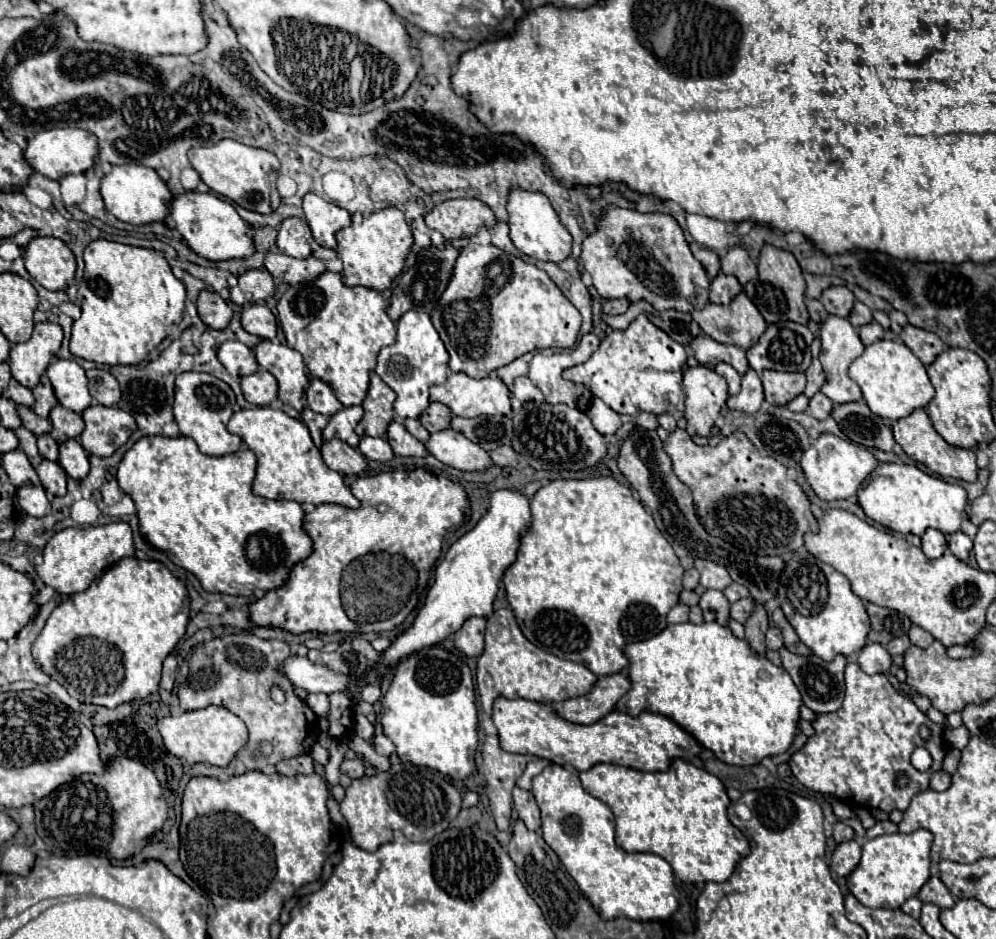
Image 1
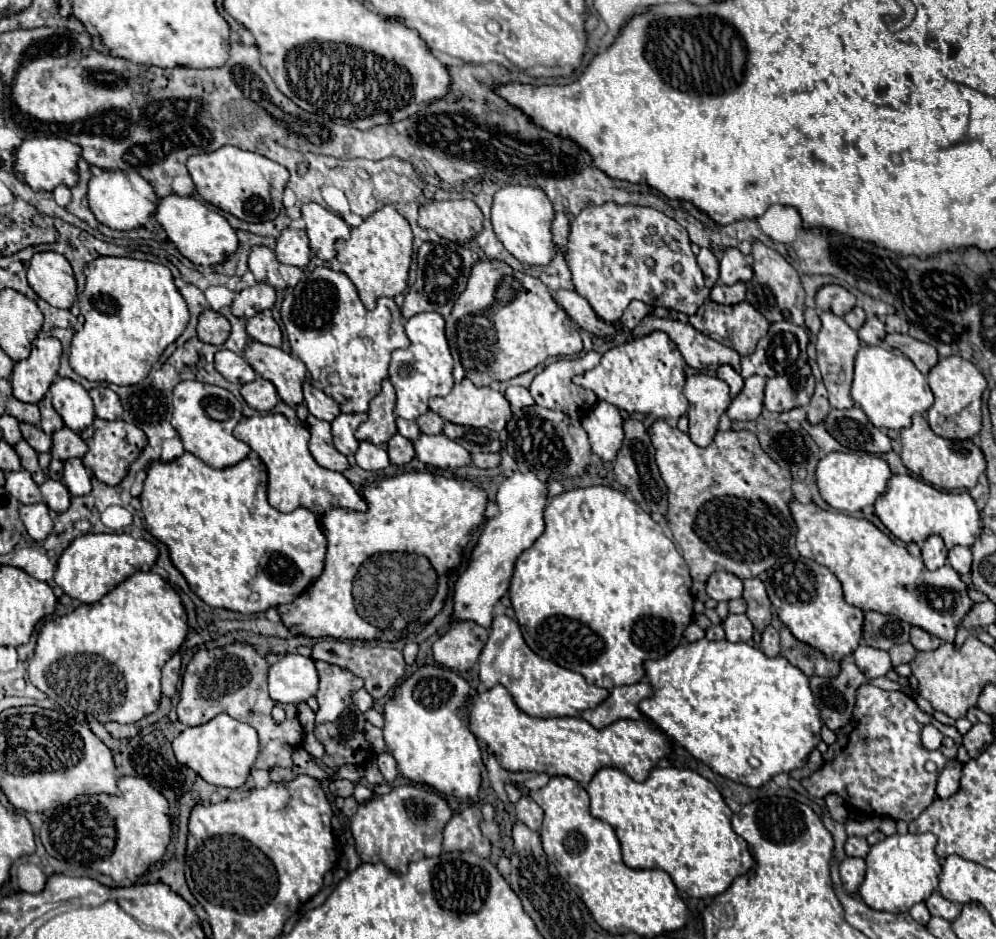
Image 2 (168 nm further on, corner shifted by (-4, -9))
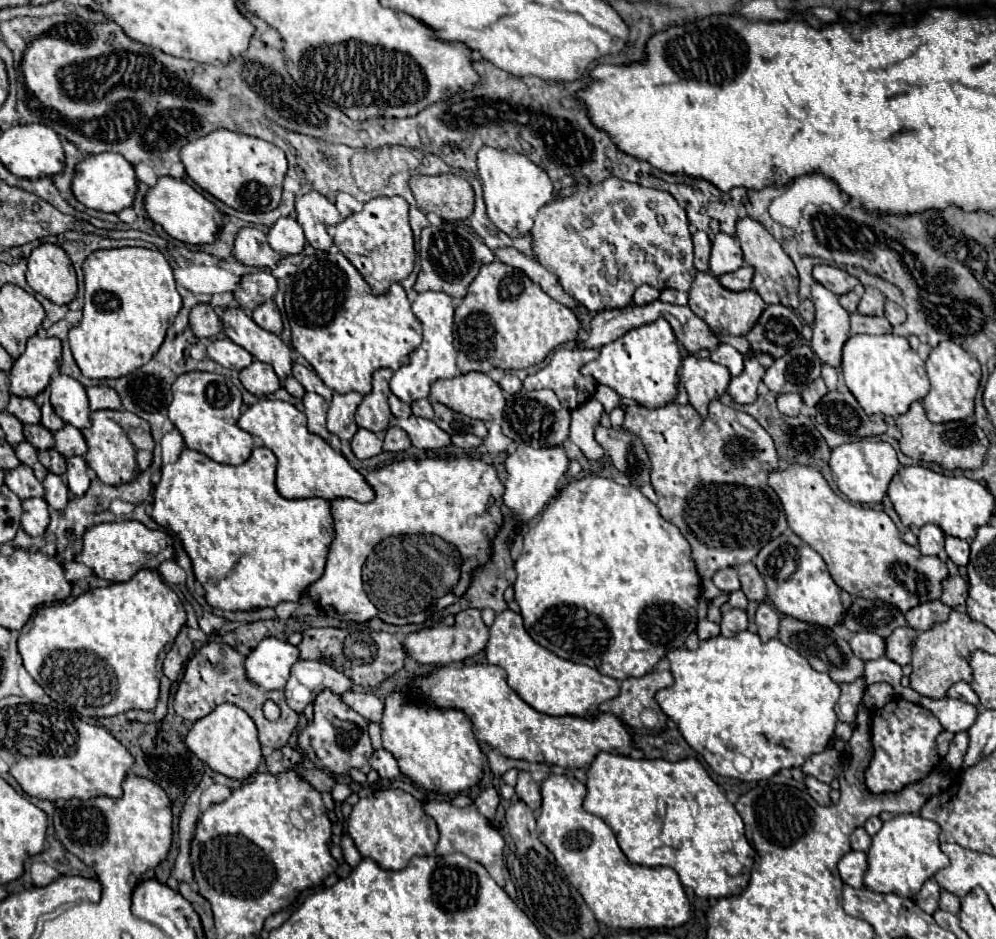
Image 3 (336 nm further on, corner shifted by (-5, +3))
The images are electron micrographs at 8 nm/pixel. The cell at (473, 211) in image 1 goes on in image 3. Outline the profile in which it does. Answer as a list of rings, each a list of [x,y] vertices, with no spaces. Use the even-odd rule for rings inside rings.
[[[457,174],[411,176],[409,188],[419,210],[433,210],[443,220],[465,220],[473,212],[473,188]]]

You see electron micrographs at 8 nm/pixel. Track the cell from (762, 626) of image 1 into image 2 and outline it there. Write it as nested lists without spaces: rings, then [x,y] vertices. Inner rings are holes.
[[[760,578],[744,580],[744,600],[748,602],[746,616],[750,618],[754,630],[764,632],[764,628],[772,622],[772,602],[766,594],[766,588]]]

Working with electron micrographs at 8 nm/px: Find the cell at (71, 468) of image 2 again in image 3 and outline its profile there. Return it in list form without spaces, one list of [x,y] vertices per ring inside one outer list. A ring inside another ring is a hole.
[[[79,456],[67,458],[67,472],[65,472],[65,480],[69,490],[75,496],[83,496],[89,490],[89,470],[87,470],[87,462]]]

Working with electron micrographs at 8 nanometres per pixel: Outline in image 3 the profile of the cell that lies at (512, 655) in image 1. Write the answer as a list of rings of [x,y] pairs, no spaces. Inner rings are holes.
[[[505,610],[495,616],[489,628],[489,642],[485,648],[487,662],[501,666],[507,672],[509,686],[535,710],[549,716],[579,716],[593,718],[599,712],[599,704],[619,694],[619,682],[615,678],[599,674],[595,668],[567,662],[549,650],[543,650],[523,628],[523,618],[517,612]]]

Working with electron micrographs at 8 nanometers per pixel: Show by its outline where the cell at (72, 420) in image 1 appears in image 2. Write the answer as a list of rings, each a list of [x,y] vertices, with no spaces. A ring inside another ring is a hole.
[[[60,428],[52,434],[54,446],[52,446],[52,454],[58,460],[68,460],[68,458],[82,458],[88,450],[88,444],[80,438],[80,434],[72,432],[70,428]]]

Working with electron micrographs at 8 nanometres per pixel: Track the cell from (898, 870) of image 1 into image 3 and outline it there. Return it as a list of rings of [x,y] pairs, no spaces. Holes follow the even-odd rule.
[[[899,814],[883,822],[867,852],[869,870],[865,874],[865,886],[881,894],[891,892],[903,898],[913,898],[925,880],[949,864],[949,858],[939,848],[939,830],[941,828],[933,820],[917,814]]]

